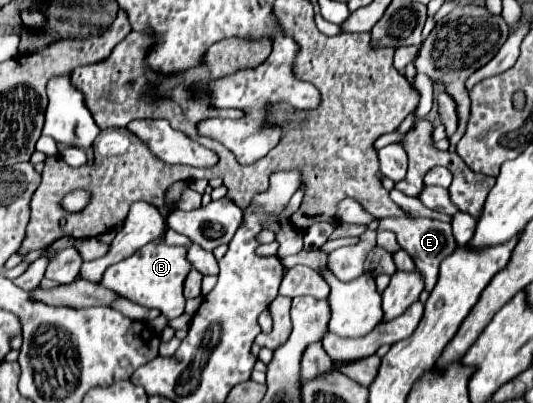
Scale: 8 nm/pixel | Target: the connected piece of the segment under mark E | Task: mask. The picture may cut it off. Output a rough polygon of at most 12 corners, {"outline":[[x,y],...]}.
{"outline":[[386,218],[422,272],[426,290],[458,244],[448,222],[432,218]]}

